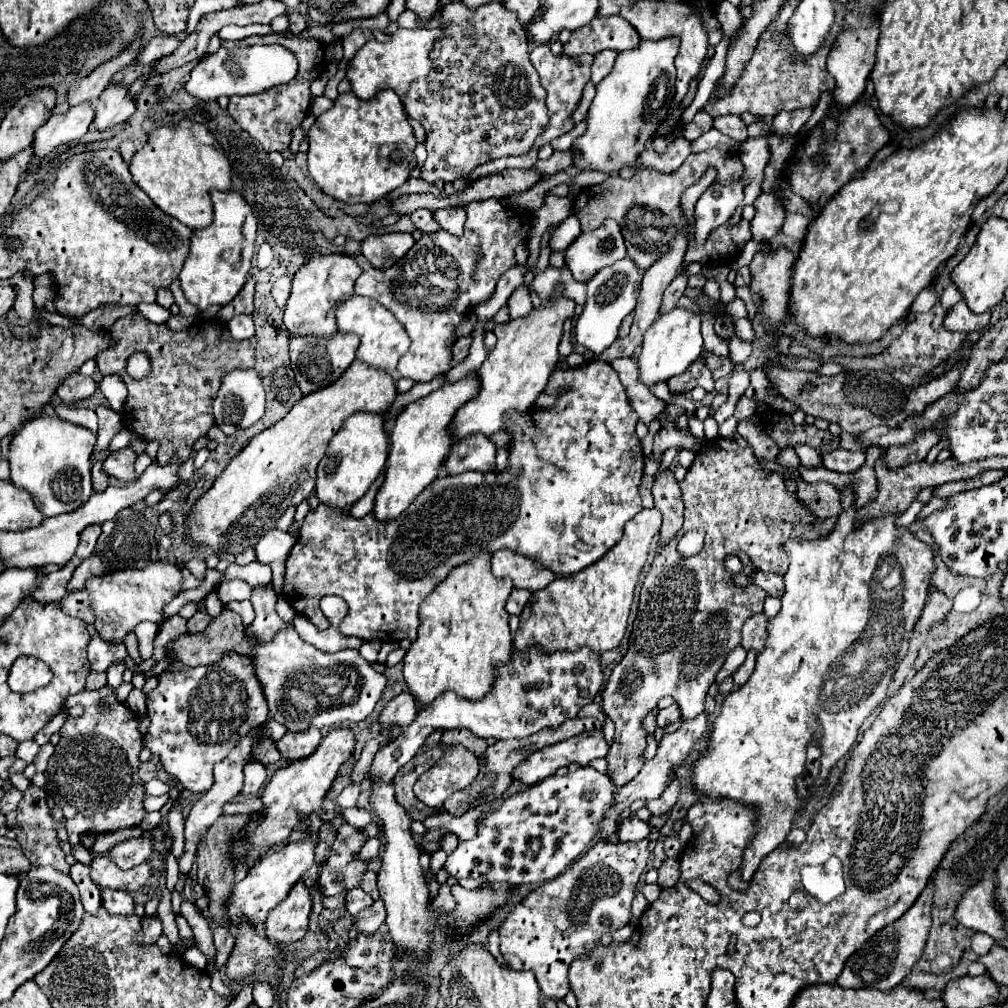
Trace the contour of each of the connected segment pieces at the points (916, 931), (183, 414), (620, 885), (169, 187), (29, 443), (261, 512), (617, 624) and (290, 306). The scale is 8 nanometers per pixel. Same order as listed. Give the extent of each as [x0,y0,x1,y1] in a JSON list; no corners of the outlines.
[[835,877,935,991],[95,313,257,463],[499,837,649,999],[129,119,231,229],[11,413,95,517],[185,361,397,555],[513,509,661,653],[285,253,361,335]]

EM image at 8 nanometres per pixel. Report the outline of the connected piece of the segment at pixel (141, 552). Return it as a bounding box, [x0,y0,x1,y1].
[67,507,157,591]

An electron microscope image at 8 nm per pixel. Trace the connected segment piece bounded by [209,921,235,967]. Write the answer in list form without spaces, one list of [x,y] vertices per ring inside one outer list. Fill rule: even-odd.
[[[215,921],[209,923],[209,929],[211,929],[211,933],[213,933],[213,941],[215,941],[215,947],[217,947],[215,961],[217,961],[217,965],[221,967],[221,965],[227,961],[227,957],[231,955],[231,951],[233,951],[235,937],[231,935],[231,931],[229,931],[227,927],[223,927],[223,925],[215,923]]]

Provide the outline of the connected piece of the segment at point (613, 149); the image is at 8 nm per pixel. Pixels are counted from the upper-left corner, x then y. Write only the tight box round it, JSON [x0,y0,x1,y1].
[573,37,679,173]

